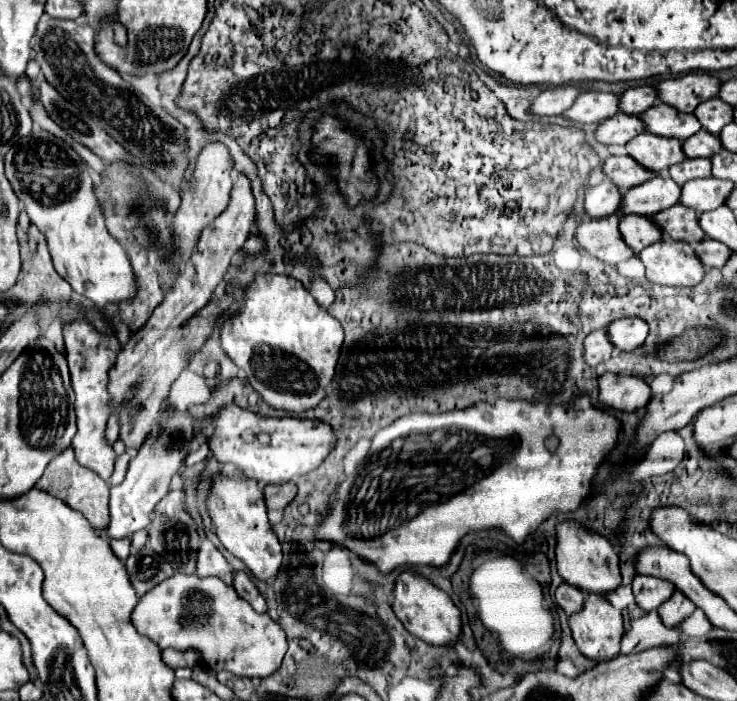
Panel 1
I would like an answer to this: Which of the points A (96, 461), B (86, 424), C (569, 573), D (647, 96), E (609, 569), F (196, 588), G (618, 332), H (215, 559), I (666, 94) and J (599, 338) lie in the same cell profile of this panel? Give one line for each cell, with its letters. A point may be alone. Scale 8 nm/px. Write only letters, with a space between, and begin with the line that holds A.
A B
C E
D
F
G
H
I
J

